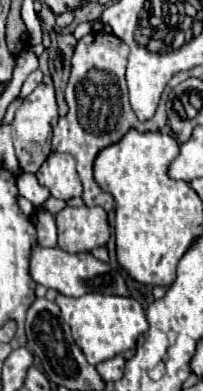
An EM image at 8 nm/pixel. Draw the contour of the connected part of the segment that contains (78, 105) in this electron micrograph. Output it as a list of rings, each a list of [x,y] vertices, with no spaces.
[[[91,32],[77,42],[73,54],[71,78],[65,88],[65,100],[69,112],[65,118],[59,118],[57,128],[53,130],[53,152],[71,154],[77,162],[77,174],[83,182],[83,202],[87,206],[103,206],[107,212],[113,208],[113,196],[99,188],[93,178],[93,162],[103,146],[117,144],[131,128],[139,132],[159,132],[167,124],[165,106],[161,100],[161,110],[147,122],[137,120],[135,112],[129,106],[127,82],[125,82],[125,66],[127,66],[129,46],[113,34],[107,32]]]

